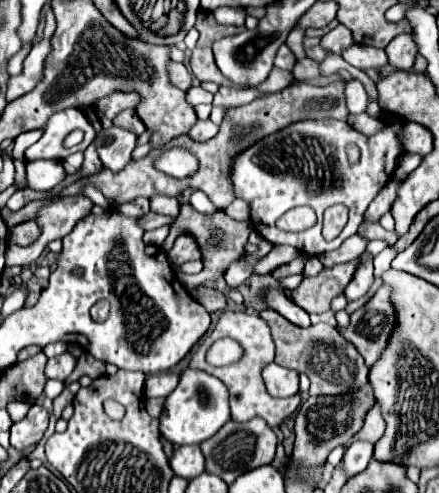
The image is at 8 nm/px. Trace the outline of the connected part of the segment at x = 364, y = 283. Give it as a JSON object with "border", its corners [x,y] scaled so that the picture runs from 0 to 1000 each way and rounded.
{"border":[[[841,511],[822,515],[822,535],[813,540],[813,552],[804,556],[804,568],[786,584],[790,609],[813,609],[836,596],[836,588],[850,576],[850,519]]]}

